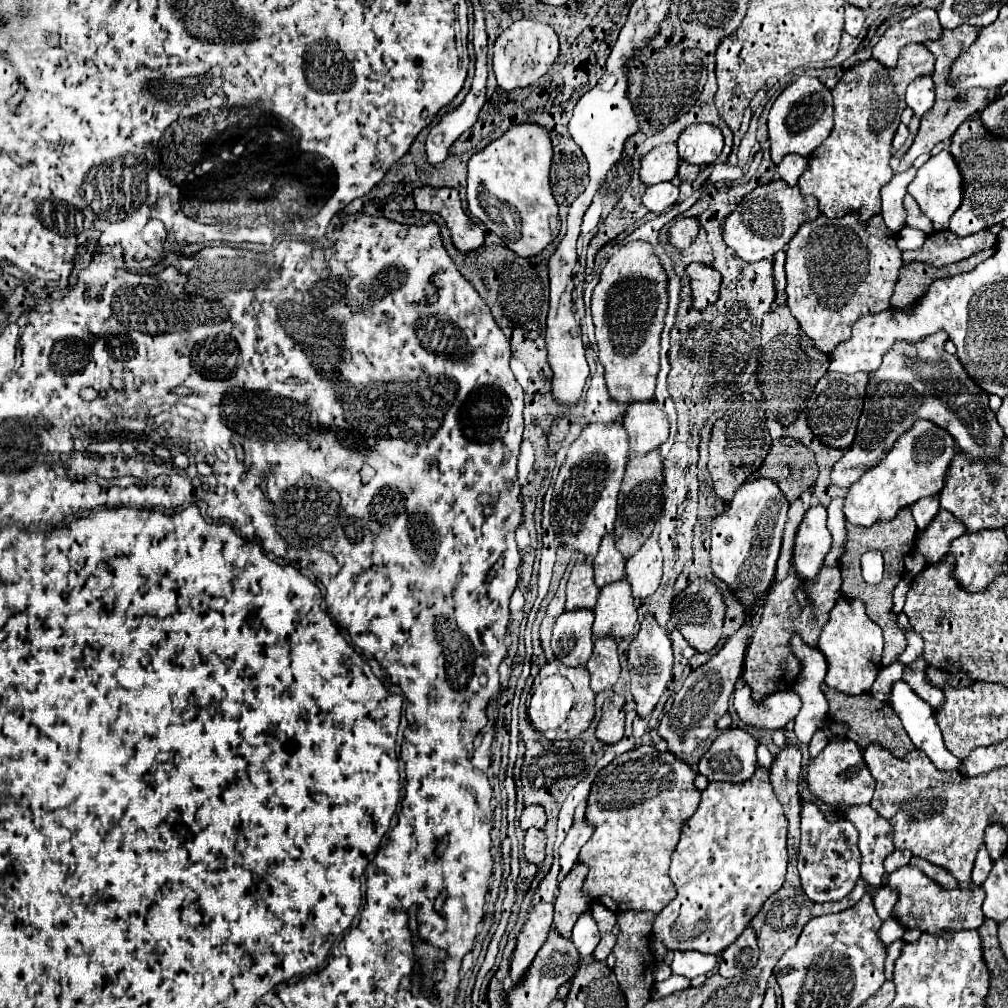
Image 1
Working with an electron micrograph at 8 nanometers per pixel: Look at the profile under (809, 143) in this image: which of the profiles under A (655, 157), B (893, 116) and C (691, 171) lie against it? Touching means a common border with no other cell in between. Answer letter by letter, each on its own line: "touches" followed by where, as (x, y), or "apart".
A: apart
B: touches (832, 125)
C: apart

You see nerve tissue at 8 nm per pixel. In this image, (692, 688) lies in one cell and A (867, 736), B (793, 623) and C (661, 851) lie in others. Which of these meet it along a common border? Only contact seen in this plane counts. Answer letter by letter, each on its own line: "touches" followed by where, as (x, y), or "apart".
A: apart
B: touches (749, 641)
C: touches (675, 754)

